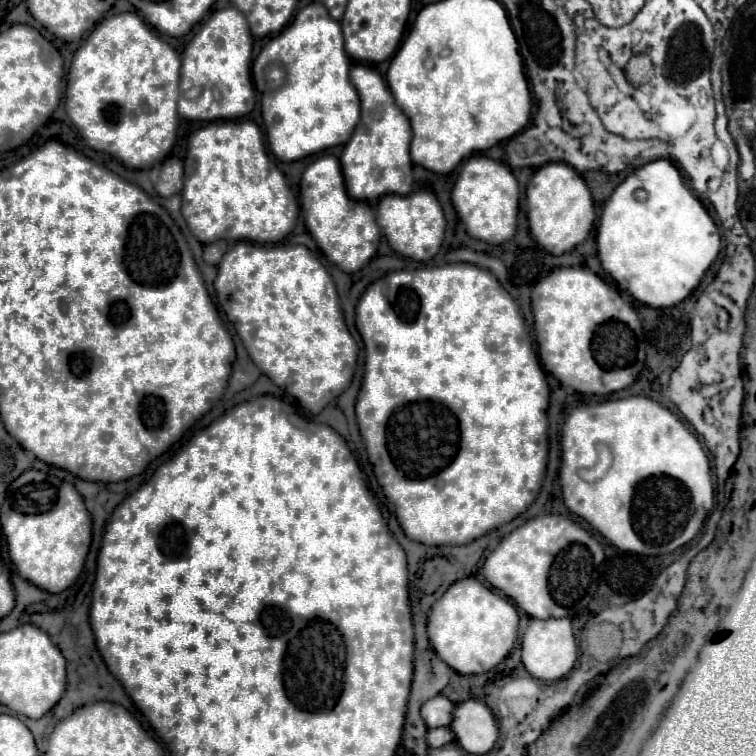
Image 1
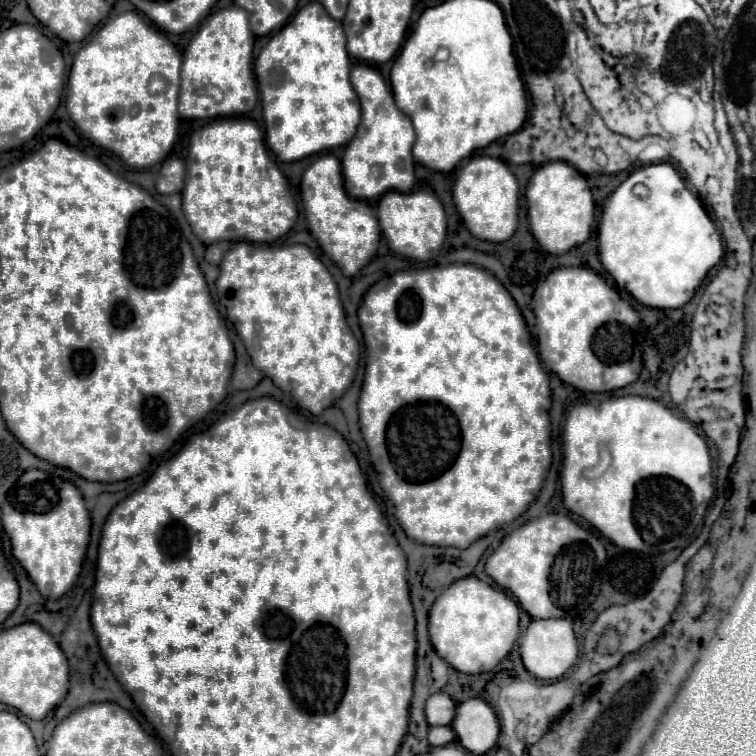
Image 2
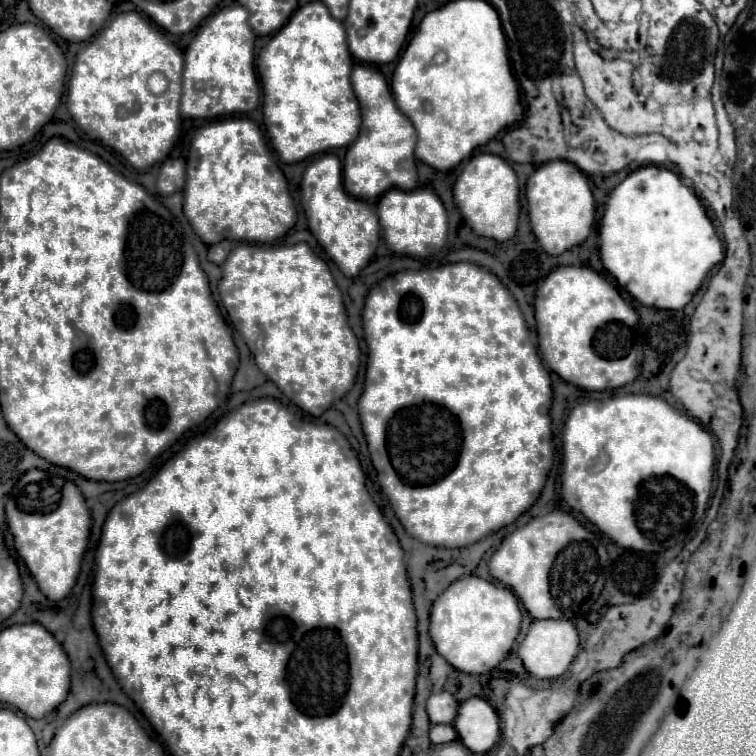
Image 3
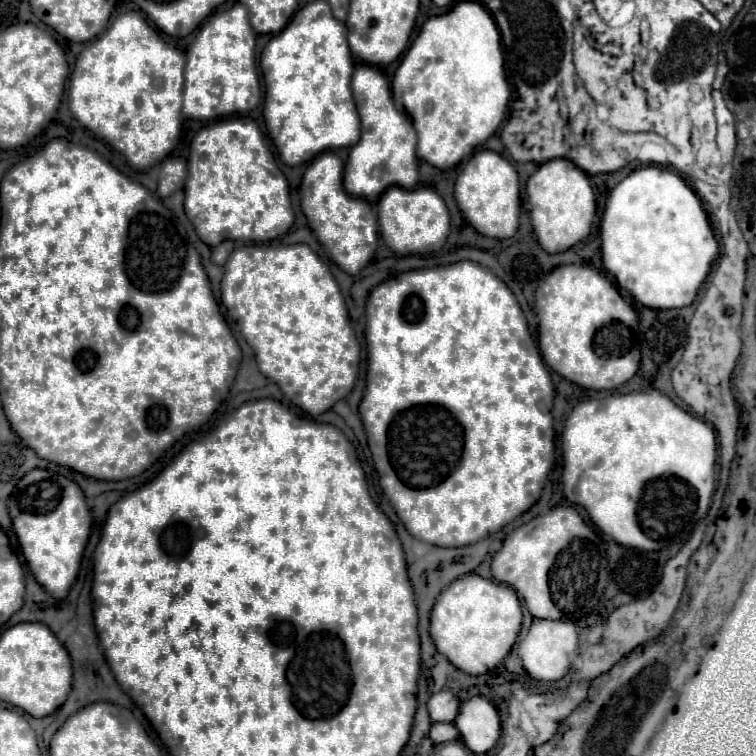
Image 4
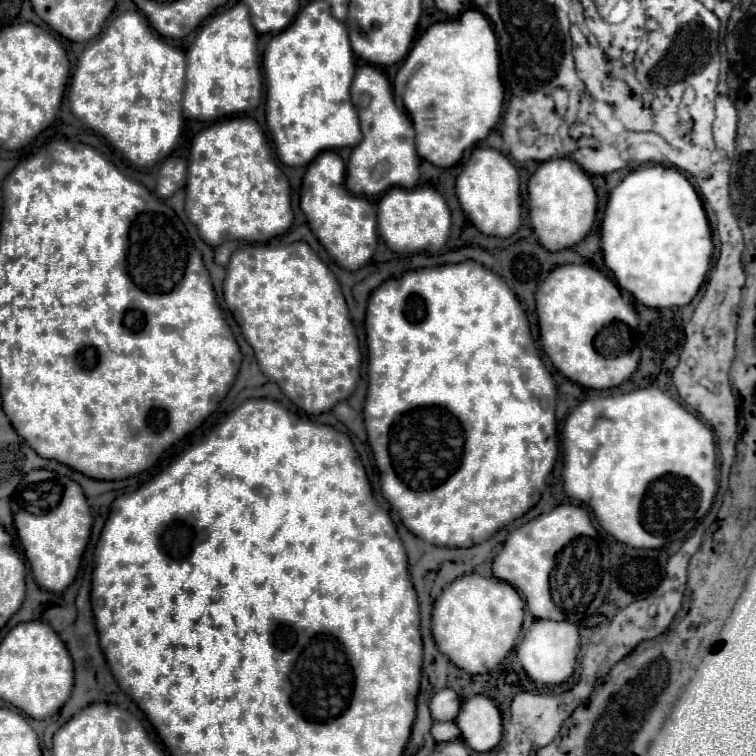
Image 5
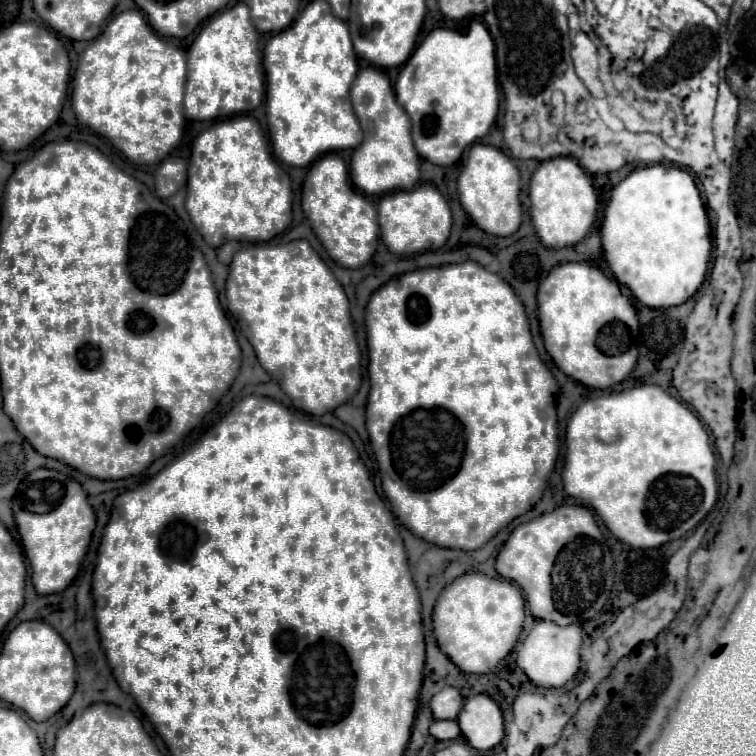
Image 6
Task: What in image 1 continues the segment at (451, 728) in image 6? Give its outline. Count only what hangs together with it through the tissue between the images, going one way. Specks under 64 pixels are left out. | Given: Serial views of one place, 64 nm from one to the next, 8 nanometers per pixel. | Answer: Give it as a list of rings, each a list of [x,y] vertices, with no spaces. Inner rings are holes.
[[[450,728],[428,730],[428,746],[430,748],[442,748],[442,746],[452,744],[452,742],[454,742],[454,736],[452,736],[452,730]]]

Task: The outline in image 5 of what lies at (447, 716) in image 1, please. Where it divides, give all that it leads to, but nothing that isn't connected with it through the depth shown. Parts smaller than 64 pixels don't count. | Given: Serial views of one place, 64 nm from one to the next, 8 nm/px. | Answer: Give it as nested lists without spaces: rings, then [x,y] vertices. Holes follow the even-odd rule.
[[[442,688],[430,700],[432,720],[450,722],[458,716],[458,710],[460,710],[460,698],[456,696],[456,692],[452,688]]]

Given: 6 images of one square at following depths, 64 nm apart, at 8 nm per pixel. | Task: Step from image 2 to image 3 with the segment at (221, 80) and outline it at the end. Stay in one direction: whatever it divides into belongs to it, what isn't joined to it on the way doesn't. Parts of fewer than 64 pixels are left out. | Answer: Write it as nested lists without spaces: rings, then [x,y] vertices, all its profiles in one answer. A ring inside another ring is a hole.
[[[240,4],[222,8],[206,18],[192,42],[183,50],[184,69],[180,112],[188,118],[216,118],[234,112],[250,112],[258,106],[260,88],[254,72],[254,32],[248,26],[248,10]],[[220,90],[220,98],[212,92]]]

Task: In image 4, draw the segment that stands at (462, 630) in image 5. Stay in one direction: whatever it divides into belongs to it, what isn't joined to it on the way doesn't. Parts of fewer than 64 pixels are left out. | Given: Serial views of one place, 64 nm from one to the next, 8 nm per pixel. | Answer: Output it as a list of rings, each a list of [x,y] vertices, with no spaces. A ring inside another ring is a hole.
[[[468,574],[454,580],[434,602],[430,616],[430,636],[440,654],[466,674],[486,674],[496,668],[516,642],[522,624],[518,596],[506,584]]]

